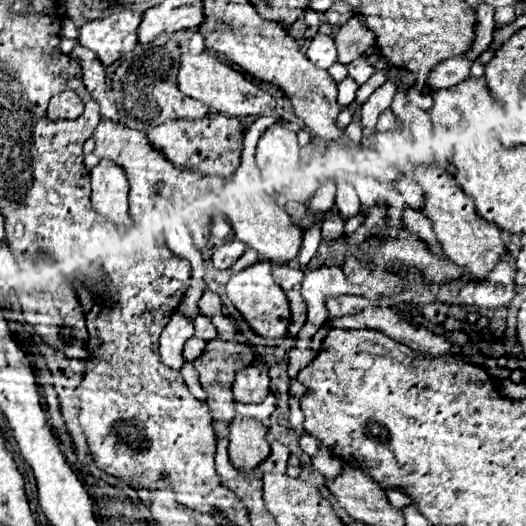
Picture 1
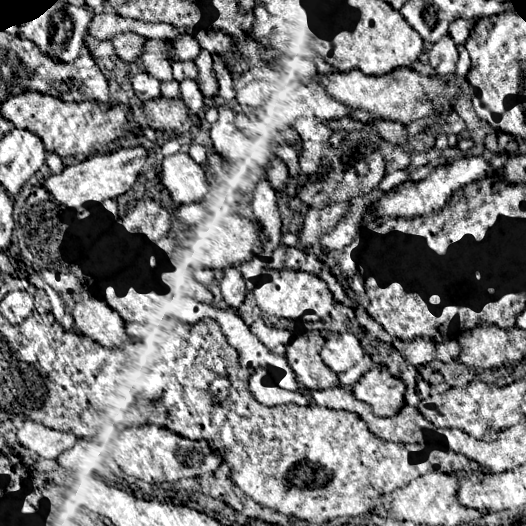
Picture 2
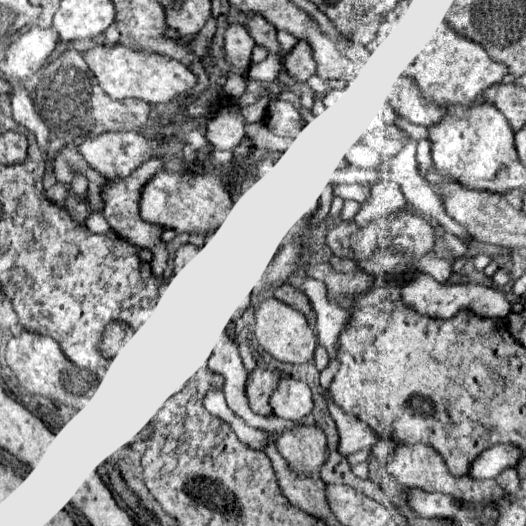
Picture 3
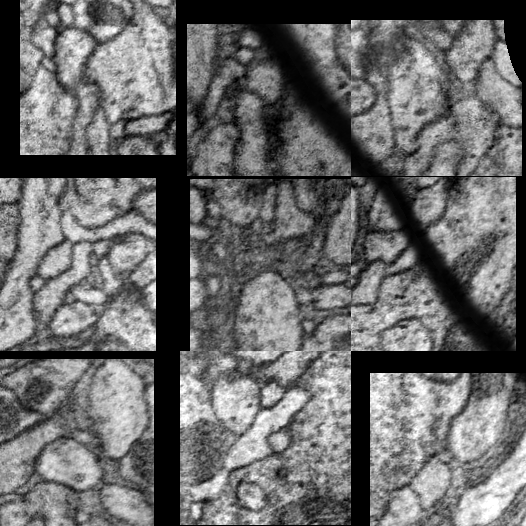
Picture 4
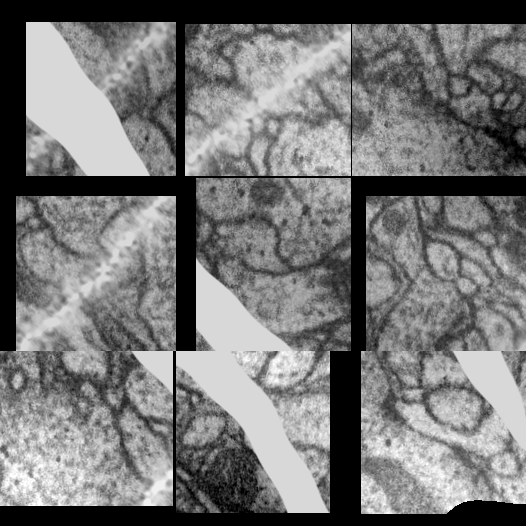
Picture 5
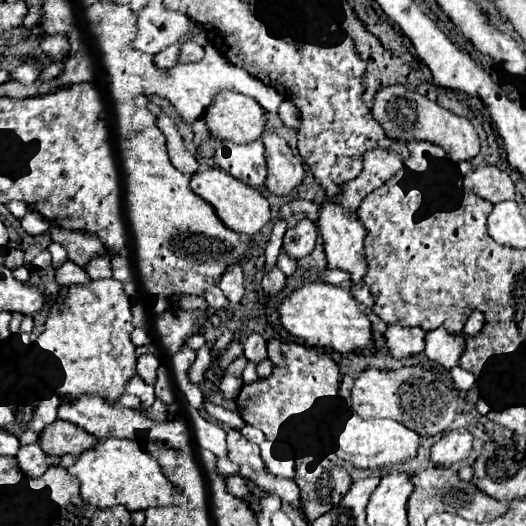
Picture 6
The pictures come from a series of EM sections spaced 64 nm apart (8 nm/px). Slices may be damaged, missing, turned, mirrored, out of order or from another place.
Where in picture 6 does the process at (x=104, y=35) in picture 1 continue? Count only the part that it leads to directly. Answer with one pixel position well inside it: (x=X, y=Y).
(x=454, y=446)

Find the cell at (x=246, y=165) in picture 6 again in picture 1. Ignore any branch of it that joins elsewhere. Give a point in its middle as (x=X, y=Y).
(x=252, y=385)

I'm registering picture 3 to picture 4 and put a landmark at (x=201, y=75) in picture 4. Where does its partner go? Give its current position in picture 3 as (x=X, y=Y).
(x=490, y=233)

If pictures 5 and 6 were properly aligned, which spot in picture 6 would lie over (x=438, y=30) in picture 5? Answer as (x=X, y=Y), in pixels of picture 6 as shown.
(x=128, y=328)

